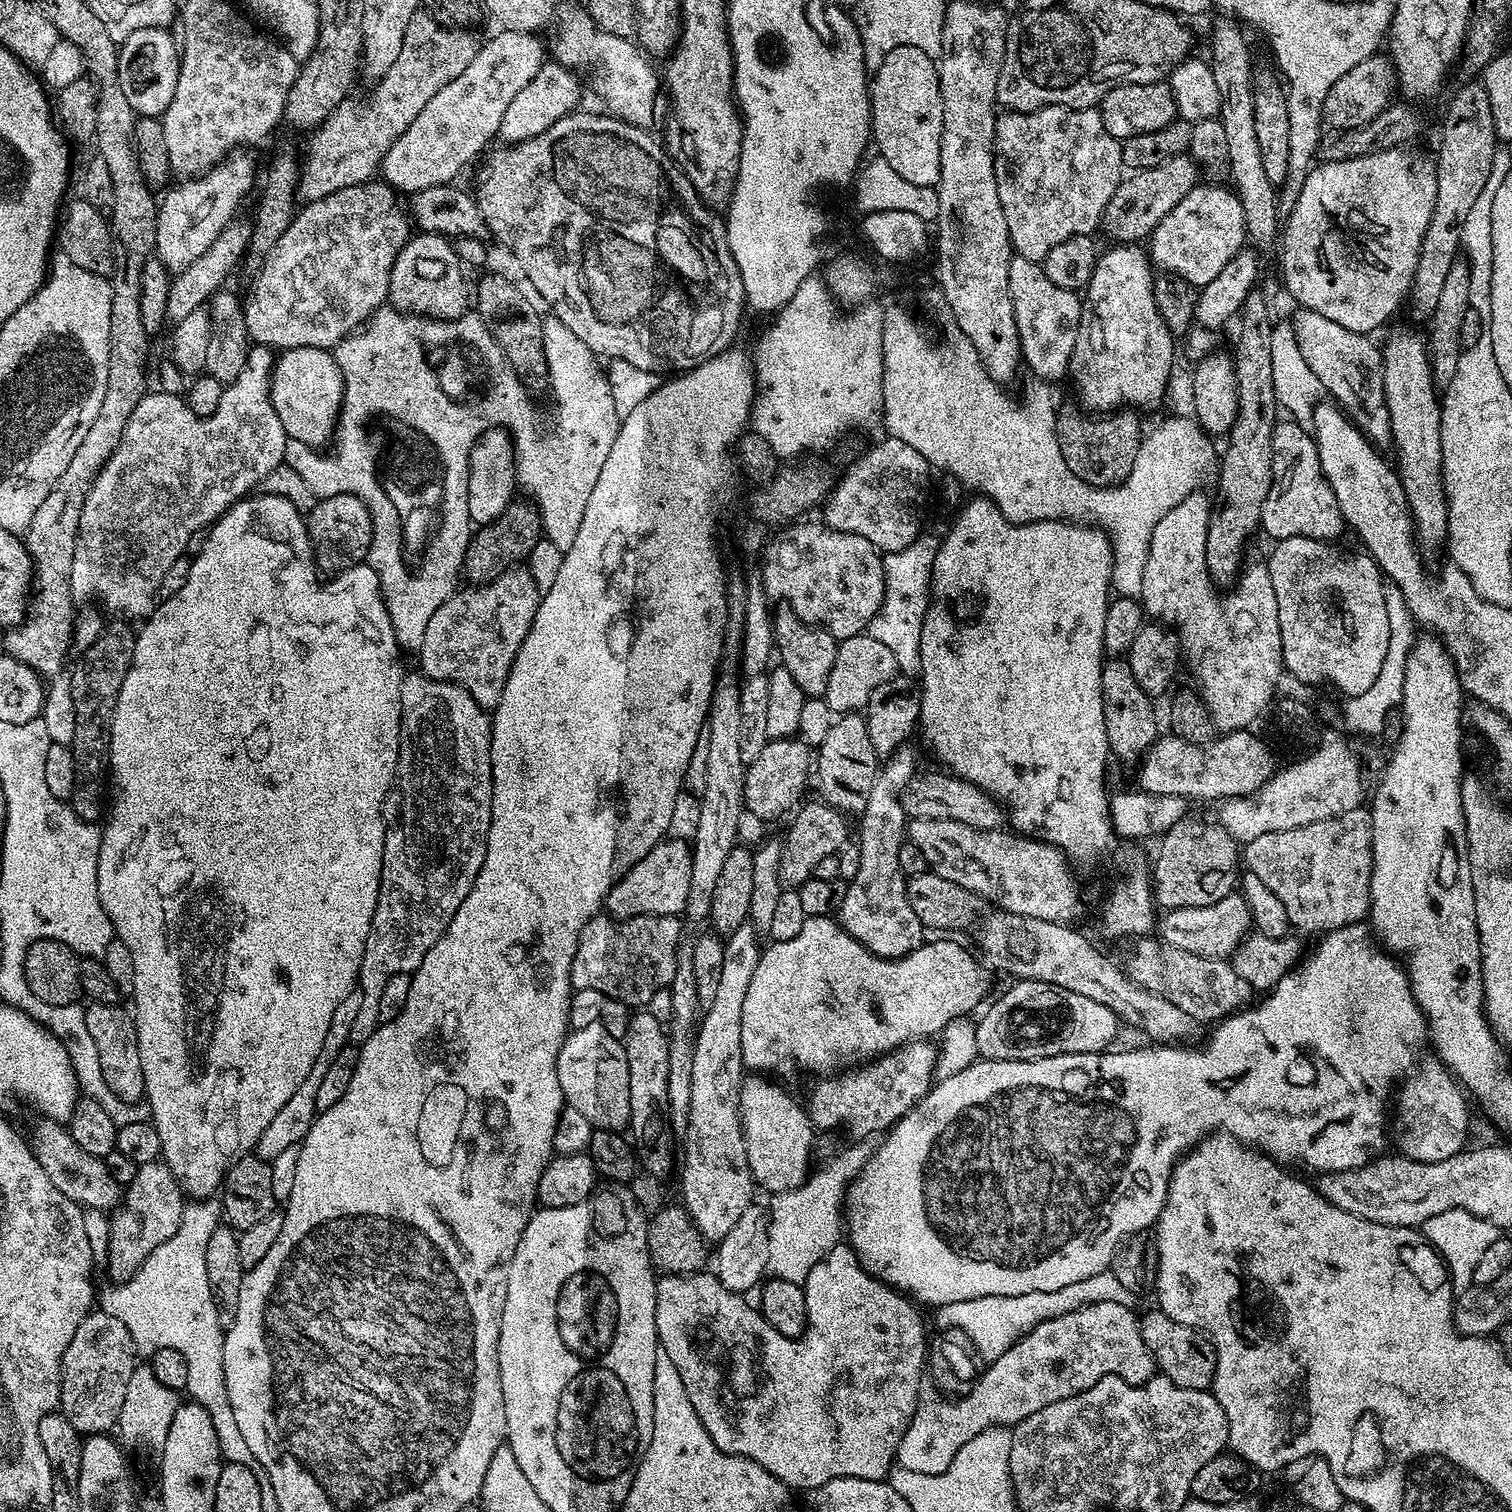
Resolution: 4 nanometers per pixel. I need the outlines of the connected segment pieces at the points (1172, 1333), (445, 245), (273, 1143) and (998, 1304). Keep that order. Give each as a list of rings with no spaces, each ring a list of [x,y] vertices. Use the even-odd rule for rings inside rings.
[[[1159,1310],[1143,1313],[1140,1316],[1140,1329],[1142,1342],[1146,1342],[1146,1348],[1154,1358],[1159,1375],[1190,1390],[1211,1389],[1216,1373],[1216,1351],[1204,1333],[1197,1328],[1182,1326],[1182,1322],[1174,1322],[1174,1318]]]
[[[420,232],[409,239],[408,245],[398,254],[390,274],[388,300],[391,307],[416,318],[437,320],[459,320],[470,308],[470,284],[464,281],[465,265],[460,263],[453,241],[443,234]]]
[[[359,990],[346,994],[346,998],[342,998],[342,1002],[338,1002],[338,1010],[334,1010],[334,1018],[330,1018],[330,1030],[326,1030],[326,1042],[322,1042],[322,1050],[318,1054],[318,1058],[314,1058],[314,1066],[310,1066],[310,1074],[306,1074],[302,1086],[298,1086],[298,1090],[294,1090],[294,1094],[290,1094],[290,1099],[282,1105],[282,1110],[278,1110],[278,1114],[274,1114],[270,1126],[266,1126],[266,1130],[262,1130],[262,1138],[258,1138],[254,1152],[260,1159],[271,1162],[278,1154],[282,1153],[282,1150],[299,1145],[306,1138],[310,1126],[318,1115],[315,1108],[318,1086],[321,1085],[326,1070],[329,1069],[338,1052],[348,1044],[350,1022],[354,1022],[354,1017],[358,1015],[361,1006],[362,994]]]
[[[1109,1270],[1086,1278],[1085,1281],[1074,1282],[1071,1286],[1064,1286],[1061,1290],[1038,1291],[1024,1295],[986,1295],[984,1298],[943,1304],[935,1312],[939,1329],[962,1329],[975,1344],[983,1361],[989,1364],[1000,1358],[1012,1344],[1044,1320],[1073,1312],[1085,1304],[1106,1301],[1133,1307],[1135,1300],[1138,1300],[1137,1295],[1127,1290]]]

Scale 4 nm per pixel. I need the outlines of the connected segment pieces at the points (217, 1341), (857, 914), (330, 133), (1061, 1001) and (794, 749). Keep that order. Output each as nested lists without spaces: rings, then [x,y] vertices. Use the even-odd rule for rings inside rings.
[[[200,1198],[189,1203],[184,1210],[184,1217],[178,1226],[178,1234],[158,1250],[154,1250],[142,1262],[142,1266],[130,1279],[117,1283],[116,1288],[108,1288],[99,1293],[99,1307],[111,1316],[116,1316],[130,1330],[130,1338],[134,1342],[137,1353],[151,1354],[158,1348],[178,1350],[182,1358],[186,1358],[186,1392],[190,1394],[191,1403],[202,1406],[206,1414],[210,1414],[210,1422],[214,1424],[214,1434],[218,1436],[220,1455],[227,1463],[247,1466],[250,1470],[258,1470],[260,1464],[250,1454],[250,1446],[238,1431],[238,1422],[234,1419],[234,1410],[230,1407],[230,1394],[226,1394],[226,1374],[224,1373],[224,1334],[225,1328],[220,1325],[220,1311],[216,1308],[216,1299],[212,1297],[210,1281],[206,1278],[206,1242],[210,1242],[210,1234],[222,1224],[222,1204],[216,1198]]]
[[[912,746],[899,748],[893,756],[887,757],[885,764],[888,765],[885,768],[883,765],[872,784],[866,810],[858,816],[862,866],[858,875],[848,881],[846,898],[842,900],[838,913],[838,923],[875,956],[897,960],[900,956],[918,950],[926,940],[924,923],[918,914],[914,914],[914,906],[910,906],[908,882],[902,866],[898,866],[898,850],[902,850],[906,843],[906,829],[910,819],[904,811],[904,801],[900,795],[912,777],[917,775],[916,752]]]
[[[418,10],[414,18],[410,18],[410,26],[406,26],[406,34],[402,42],[402,54],[398,54],[398,62],[390,66],[385,76],[379,77],[376,89],[372,92],[368,104],[349,98],[338,105],[330,115],[316,128],[311,129],[308,140],[308,157],[303,157],[300,169],[299,195],[305,201],[321,200],[338,190],[346,190],[350,186],[369,183],[372,176],[381,171],[386,150],[403,132],[422,114],[422,106],[446,86],[446,82],[454,82],[470,62],[474,62],[474,54],[478,54],[482,43],[481,37],[475,36],[475,31],[466,28],[446,28],[432,17],[426,10]]]
[[[1017,979],[1013,984],[1016,985],[1009,992],[1002,993],[992,1005],[987,1005],[988,1013],[981,1020],[975,1021],[977,1050],[981,1057],[993,1060],[1037,1060],[1058,1054],[1102,1052],[1113,1047],[1112,1039],[1122,1024],[1110,1006],[1102,1006],[1102,1002],[1082,998],[1082,994],[1074,994],[1074,990],[1062,990],[1062,986],[1054,986],[1050,982]]]
[[[769,740],[766,746],[762,746],[762,754],[746,764],[744,808],[747,815],[757,816],[760,820],[776,820],[784,815],[787,817],[801,803],[800,795],[808,784],[808,772],[810,776],[813,768],[814,752],[804,740]]]

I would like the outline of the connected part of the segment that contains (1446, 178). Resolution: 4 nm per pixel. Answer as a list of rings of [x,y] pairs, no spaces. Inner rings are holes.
[[[1464,82],[1452,96],[1444,112],[1444,129],[1440,132],[1440,153],[1434,156],[1436,166],[1436,201],[1430,226],[1422,238],[1418,254],[1418,266],[1414,270],[1410,289],[1410,304],[1414,317],[1427,321],[1438,306],[1442,286],[1450,266],[1461,251],[1462,222],[1470,215],[1474,201],[1486,190],[1490,178],[1490,166],[1494,166],[1494,154],[1498,147],[1494,130],[1494,114],[1490,114],[1490,98],[1483,83]]]

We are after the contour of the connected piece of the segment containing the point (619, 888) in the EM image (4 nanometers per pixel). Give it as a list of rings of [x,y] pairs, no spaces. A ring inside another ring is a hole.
[[[665,838],[610,890],[607,915],[618,919],[635,916],[680,916],[690,893],[692,849],[683,839]]]

